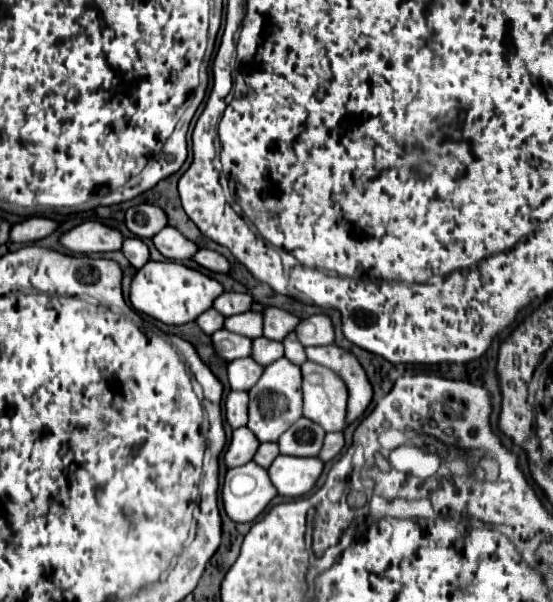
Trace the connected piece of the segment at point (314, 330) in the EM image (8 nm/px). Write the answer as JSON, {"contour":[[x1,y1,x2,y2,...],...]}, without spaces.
{"contour":[[324,313,312,315,296,327,296,335,304,347,308,345,330,345,334,343,334,325,332,319]]}

